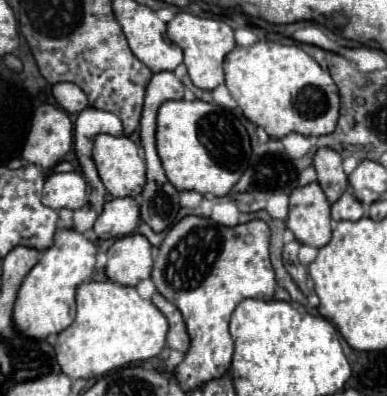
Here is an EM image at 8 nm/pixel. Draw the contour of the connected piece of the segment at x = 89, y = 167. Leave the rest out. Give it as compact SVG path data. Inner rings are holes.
M85 108L79 112L75 120L75 130L73 130L73 148L79 158L79 164L83 168L83 176L91 188L89 202L95 212L103 210L105 204L105 186L97 174L95 162L91 158L91 146L97 134L111 134L111 136L121 136L123 126L121 120L105 110L97 108Z

